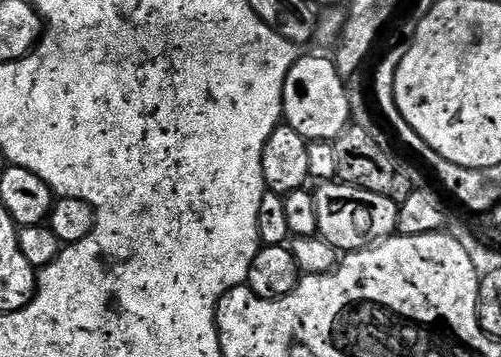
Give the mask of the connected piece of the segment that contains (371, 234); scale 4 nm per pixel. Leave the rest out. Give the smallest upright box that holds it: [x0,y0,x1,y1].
[314,179,400,254]

